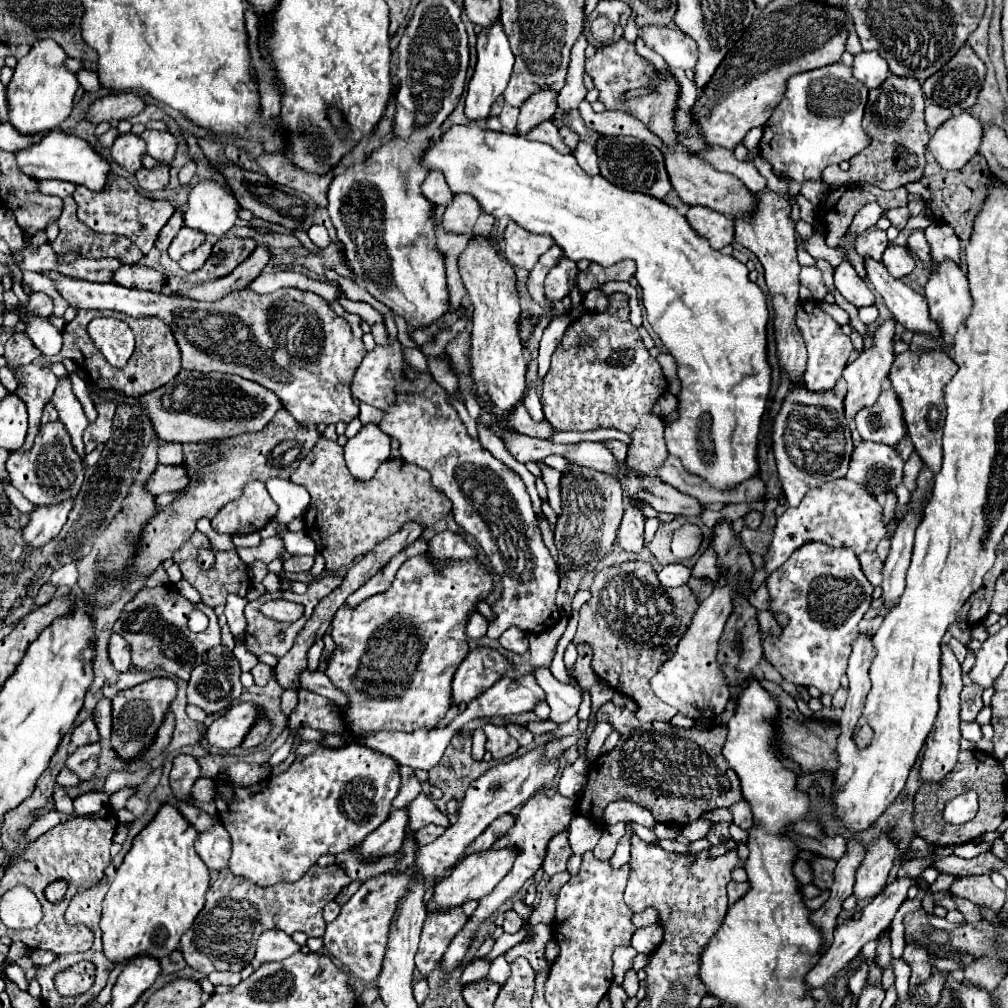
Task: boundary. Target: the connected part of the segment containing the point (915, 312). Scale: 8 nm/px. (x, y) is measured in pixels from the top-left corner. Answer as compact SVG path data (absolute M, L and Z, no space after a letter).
M864 258L866 278L874 284L878 294L884 298L888 310L892 316L896 316L898 322L902 322L912 332L928 332L940 338L938 326L930 320L928 304L922 294L914 292L910 286L906 286L902 280L892 278L884 264L872 258Z

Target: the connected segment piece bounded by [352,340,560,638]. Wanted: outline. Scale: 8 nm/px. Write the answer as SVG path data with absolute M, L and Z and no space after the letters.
M390 340L390 348L376 346L372 352L368 352L362 360L362 364L356 370L354 382L352 382L352 394L360 402L372 404L386 412L386 416L380 422L380 428L396 438L400 442L402 458L410 464L416 464L418 468L424 468L432 476L432 484L448 496L452 502L452 512L456 524L464 530L464 534L472 536L480 548L494 548L494 552L488 552L492 570L502 580L502 594L492 604L494 620L488 624L488 636L500 638L500 634L510 628L518 626L524 632L538 634L544 630L550 630L558 624L560 612L556 606L556 590L558 590L558 570L556 562L550 554L550 550L542 542L542 534L538 528L536 512L532 508L530 496L526 492L526 486L522 478L510 470L504 462L496 460L478 440L474 440L462 420L458 418L456 410L448 404L448 396L444 388L438 386L438 382L432 376L424 376L410 368L404 362L402 348L398 340Z

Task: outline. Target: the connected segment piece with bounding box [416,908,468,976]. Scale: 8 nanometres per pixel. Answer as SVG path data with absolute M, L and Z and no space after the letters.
M454 908L450 912L430 914L424 922L424 930L420 936L420 948L416 954L416 968L428 976L440 964L448 944L462 930L468 916L462 908Z

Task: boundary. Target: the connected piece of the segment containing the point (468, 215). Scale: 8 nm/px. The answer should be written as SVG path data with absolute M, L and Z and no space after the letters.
M456 194L452 204L442 214L442 228L448 234L472 234L476 218L480 216L480 204L472 196Z

